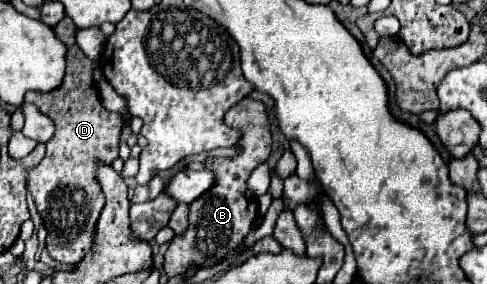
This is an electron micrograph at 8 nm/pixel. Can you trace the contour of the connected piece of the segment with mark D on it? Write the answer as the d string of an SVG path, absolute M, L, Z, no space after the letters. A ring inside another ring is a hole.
M65 17L53 31L67 45L67 73L59 89L51 93L31 91L25 97L27 103L33 103L55 125L55 133L45 145L45 157L27 175L27 187L33 195L43 225L47 227L49 255L57 263L77 265L79 261L83 261L87 251L91 251L95 225L105 205L105 197L97 181L97 163L101 161L105 165L111 165L119 157L121 115L103 109L97 85L93 81L97 61L85 57L85 53L75 43L75 23Z

